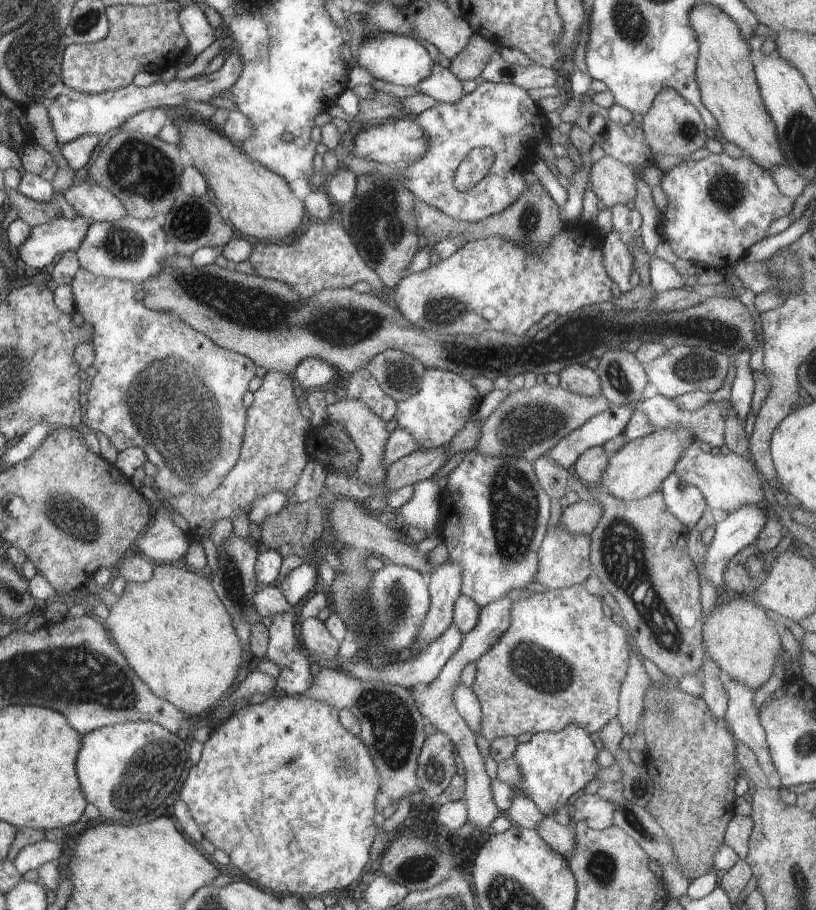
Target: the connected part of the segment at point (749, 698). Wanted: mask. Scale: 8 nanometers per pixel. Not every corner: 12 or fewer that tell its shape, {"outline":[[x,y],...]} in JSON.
{"outline":[[723,680],[723,718],[736,742],[754,752],[774,788],[782,787],[754,704],[755,692]]}

